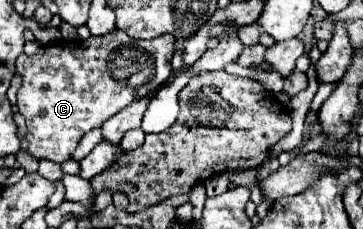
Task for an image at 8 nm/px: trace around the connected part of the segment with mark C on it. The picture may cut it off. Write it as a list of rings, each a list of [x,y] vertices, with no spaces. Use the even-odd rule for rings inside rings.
[[[115,29],[105,37],[49,43],[33,55],[19,55],[17,73],[23,77],[23,85],[17,93],[17,105],[27,121],[27,153],[55,163],[71,159],[87,131],[101,127],[109,117],[169,81],[173,45],[173,37],[133,41]]]

